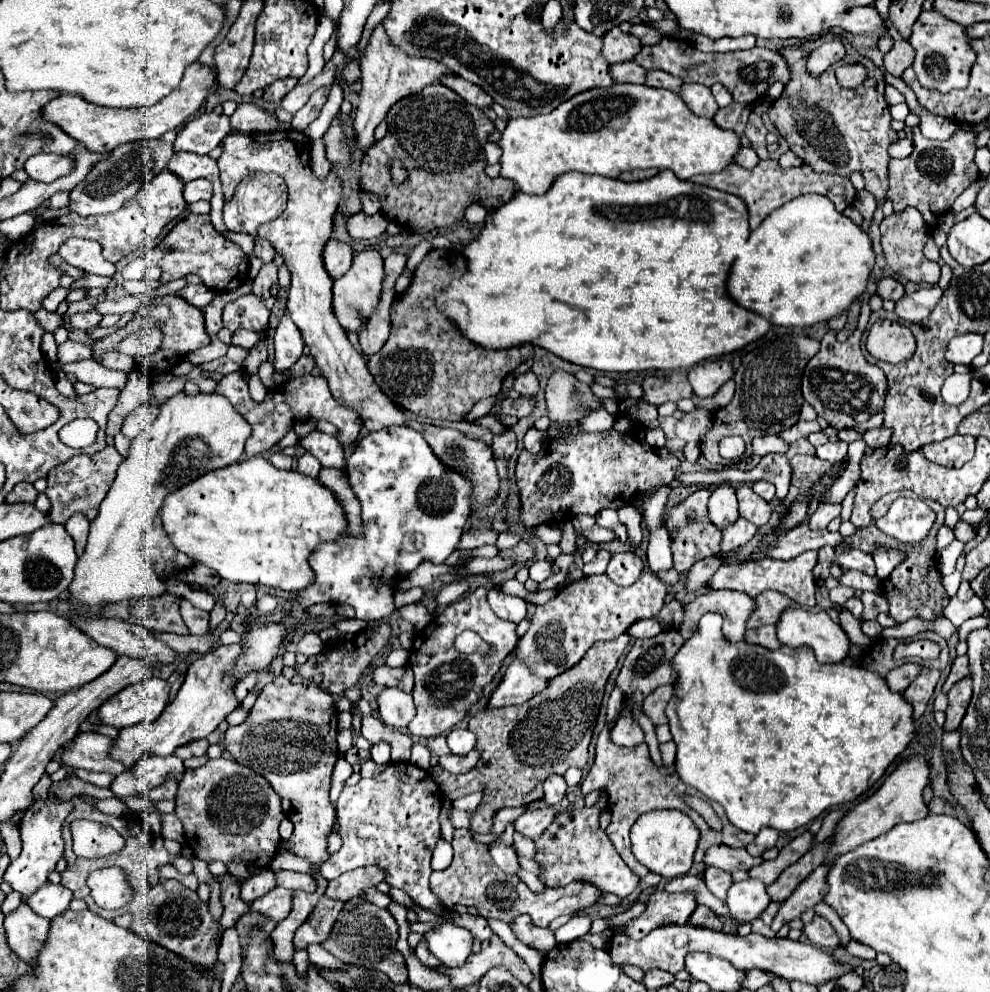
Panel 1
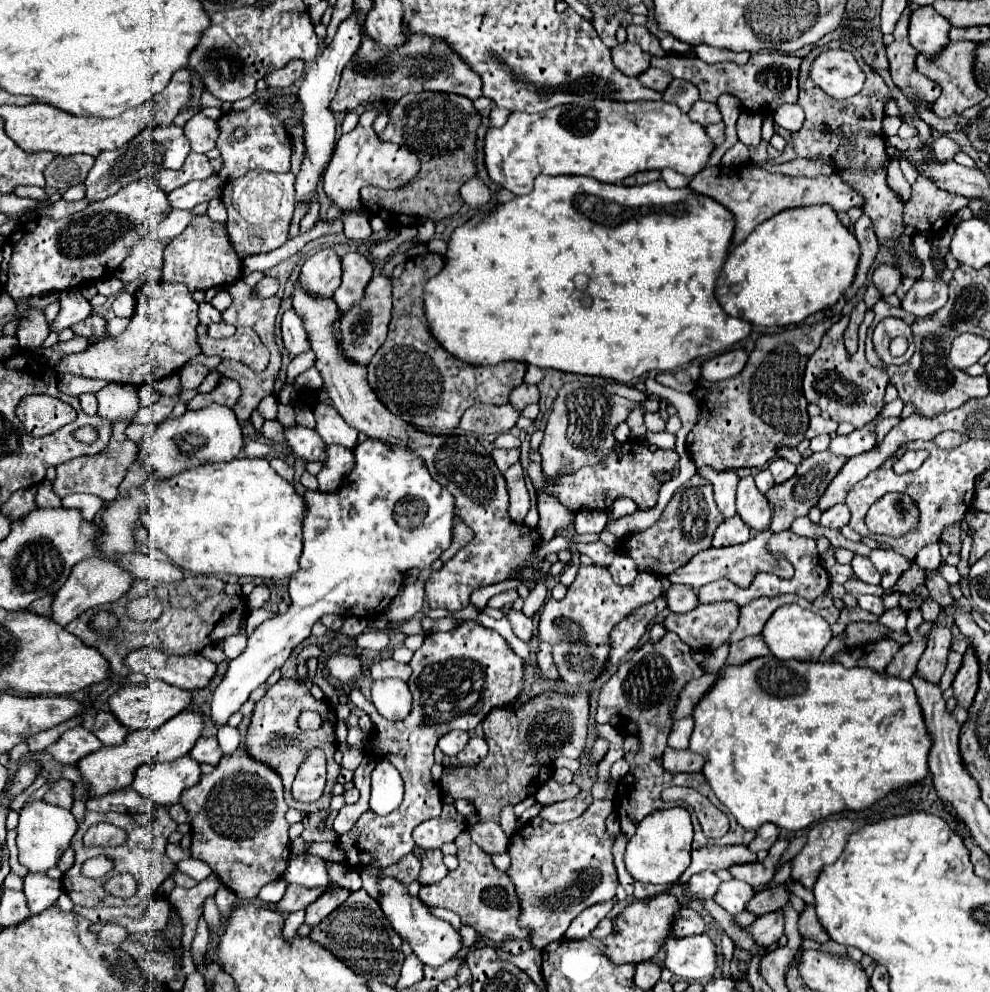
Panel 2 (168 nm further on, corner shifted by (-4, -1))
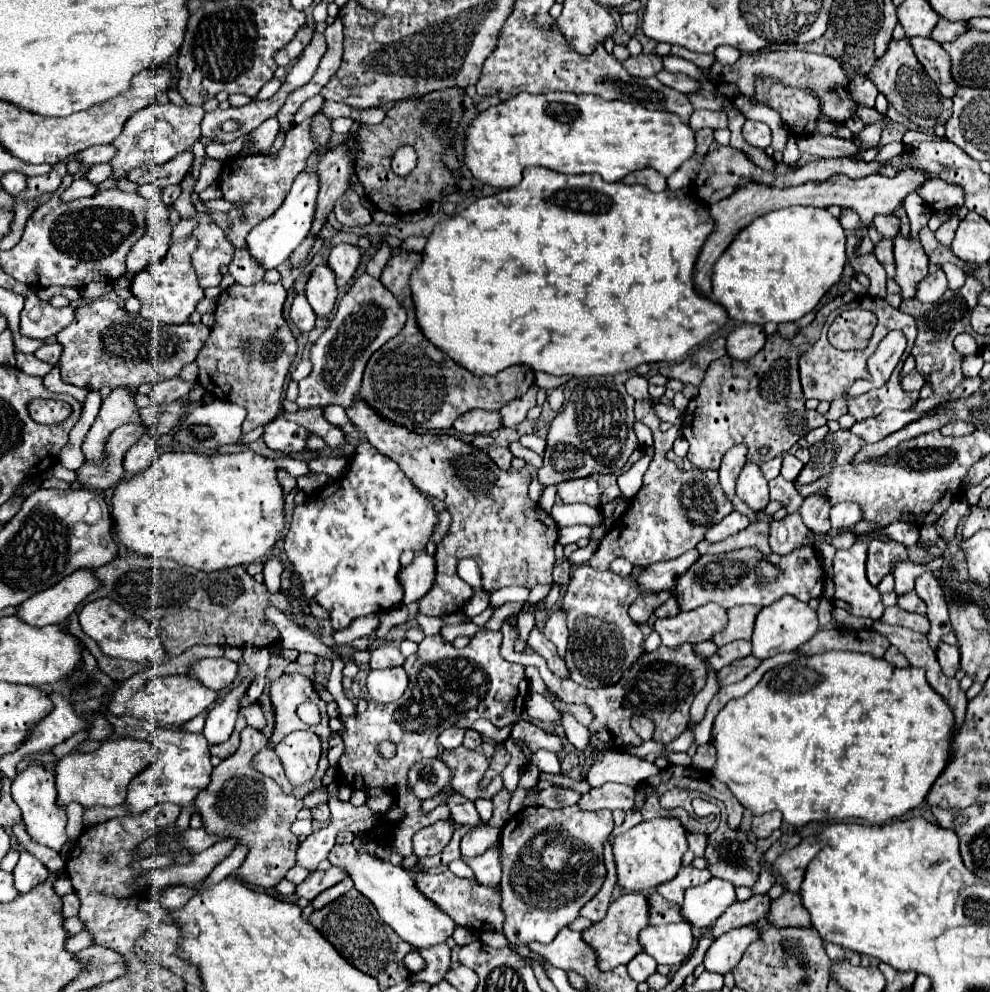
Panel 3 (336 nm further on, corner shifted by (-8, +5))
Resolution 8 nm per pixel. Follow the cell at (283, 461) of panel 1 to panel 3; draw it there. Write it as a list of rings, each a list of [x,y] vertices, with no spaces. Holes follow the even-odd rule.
[[[280,468],[280,470],[278,470],[276,478],[278,478],[278,484],[280,484],[280,486],[282,486],[282,490],[284,490],[284,496],[286,496],[286,494],[290,494],[290,490],[294,490],[294,488],[296,488],[296,478],[294,478],[294,476],[290,476],[284,468]]]

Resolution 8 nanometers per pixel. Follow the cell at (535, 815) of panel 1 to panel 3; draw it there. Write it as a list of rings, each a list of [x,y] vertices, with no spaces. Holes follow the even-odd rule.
[[[606,782],[602,788],[592,788],[586,792],[578,806],[584,810],[630,810],[634,804],[634,788],[614,782]]]

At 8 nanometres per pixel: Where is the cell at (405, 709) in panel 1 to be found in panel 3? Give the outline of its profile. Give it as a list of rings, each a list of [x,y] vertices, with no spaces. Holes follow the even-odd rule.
[[[402,666],[370,670],[368,674],[368,696],[376,702],[394,702],[398,700],[408,686],[408,676]]]

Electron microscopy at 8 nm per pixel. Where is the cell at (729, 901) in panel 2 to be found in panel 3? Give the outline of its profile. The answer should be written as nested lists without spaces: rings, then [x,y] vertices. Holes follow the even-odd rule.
[[[710,878],[706,884],[688,888],[684,892],[680,916],[692,928],[706,928],[712,924],[712,920],[716,920],[716,916],[722,916],[732,902],[736,902],[734,886],[726,880]]]

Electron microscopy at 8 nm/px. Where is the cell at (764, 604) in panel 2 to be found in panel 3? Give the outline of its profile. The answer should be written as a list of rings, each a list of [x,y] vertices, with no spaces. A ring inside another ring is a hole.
[[[750,604],[728,610],[728,624],[724,630],[720,630],[716,636],[712,636],[712,642],[716,646],[724,646],[724,644],[734,642],[734,640],[750,640],[752,624],[756,620],[758,610],[760,608],[750,606]]]

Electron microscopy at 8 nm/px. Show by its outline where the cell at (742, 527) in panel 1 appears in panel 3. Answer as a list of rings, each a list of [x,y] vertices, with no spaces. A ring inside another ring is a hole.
[[[732,512],[732,514],[728,514],[722,522],[718,522],[718,524],[714,524],[712,528],[708,528],[708,532],[706,532],[706,540],[708,542],[720,542],[720,540],[724,540],[724,538],[728,538],[728,536],[732,536],[732,534],[738,534],[740,530],[744,530],[746,526],[748,526],[750,522],[748,522],[748,518],[744,516],[744,514],[740,514],[740,512]]]

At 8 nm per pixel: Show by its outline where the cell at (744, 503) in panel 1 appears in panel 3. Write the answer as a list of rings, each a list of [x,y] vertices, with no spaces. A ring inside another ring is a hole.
[[[746,462],[738,480],[736,480],[736,496],[746,502],[754,512],[760,512],[764,504],[770,502],[768,498],[768,482],[762,476],[762,470],[754,462]]]

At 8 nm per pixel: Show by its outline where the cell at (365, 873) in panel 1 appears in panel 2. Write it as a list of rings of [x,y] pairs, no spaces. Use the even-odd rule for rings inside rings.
[[[408,854],[408,856],[404,856],[400,862],[382,868],[380,878],[392,876],[392,878],[396,878],[400,884],[408,886],[410,882],[414,882],[414,880],[418,878],[418,870],[420,870],[420,860],[418,860],[414,854]]]

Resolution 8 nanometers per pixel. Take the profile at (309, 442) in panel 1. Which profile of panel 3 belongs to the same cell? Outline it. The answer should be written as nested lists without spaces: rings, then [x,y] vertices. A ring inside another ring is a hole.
[[[278,416],[276,420],[272,420],[270,424],[264,426],[264,432],[260,438],[274,452],[298,454],[304,450],[306,436],[308,436],[308,432],[300,424],[294,424],[290,420],[284,420],[282,416]]]

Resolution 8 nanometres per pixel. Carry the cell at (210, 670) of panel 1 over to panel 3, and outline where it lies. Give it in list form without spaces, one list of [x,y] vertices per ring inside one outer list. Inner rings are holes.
[[[122,738],[122,740],[106,740],[102,746],[94,752],[82,754],[82,752],[70,752],[56,764],[56,792],[58,800],[56,804],[60,808],[68,806],[70,802],[78,802],[84,808],[92,806],[120,806],[124,804],[126,786],[136,776],[136,772],[142,772],[148,764],[152,764],[156,756],[156,750],[152,744],[144,740],[134,738]]]

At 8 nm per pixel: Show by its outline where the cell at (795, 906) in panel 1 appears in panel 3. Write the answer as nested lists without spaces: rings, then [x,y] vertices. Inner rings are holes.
[[[750,924],[736,928],[736,932],[728,932],[728,936],[716,938],[704,956],[704,968],[722,976],[732,972],[732,968],[740,962],[744,950],[752,940],[756,940],[756,936],[760,936],[760,932],[754,928],[754,924]]]

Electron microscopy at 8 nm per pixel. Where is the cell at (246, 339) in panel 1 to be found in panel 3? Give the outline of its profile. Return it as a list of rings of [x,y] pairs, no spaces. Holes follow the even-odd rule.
[[[94,300],[90,304],[78,306],[74,310],[74,320],[56,334],[58,344],[62,344],[62,356],[60,356],[60,374],[66,384],[74,384],[78,388],[86,390],[100,390],[102,386],[118,388],[138,388],[140,384],[154,384],[160,380],[168,380],[178,376],[182,366],[196,360],[200,348],[204,346],[204,340],[208,338],[210,328],[200,324],[170,324],[162,326],[154,320],[146,320],[140,314],[130,314],[122,306],[118,306],[112,300]]]

